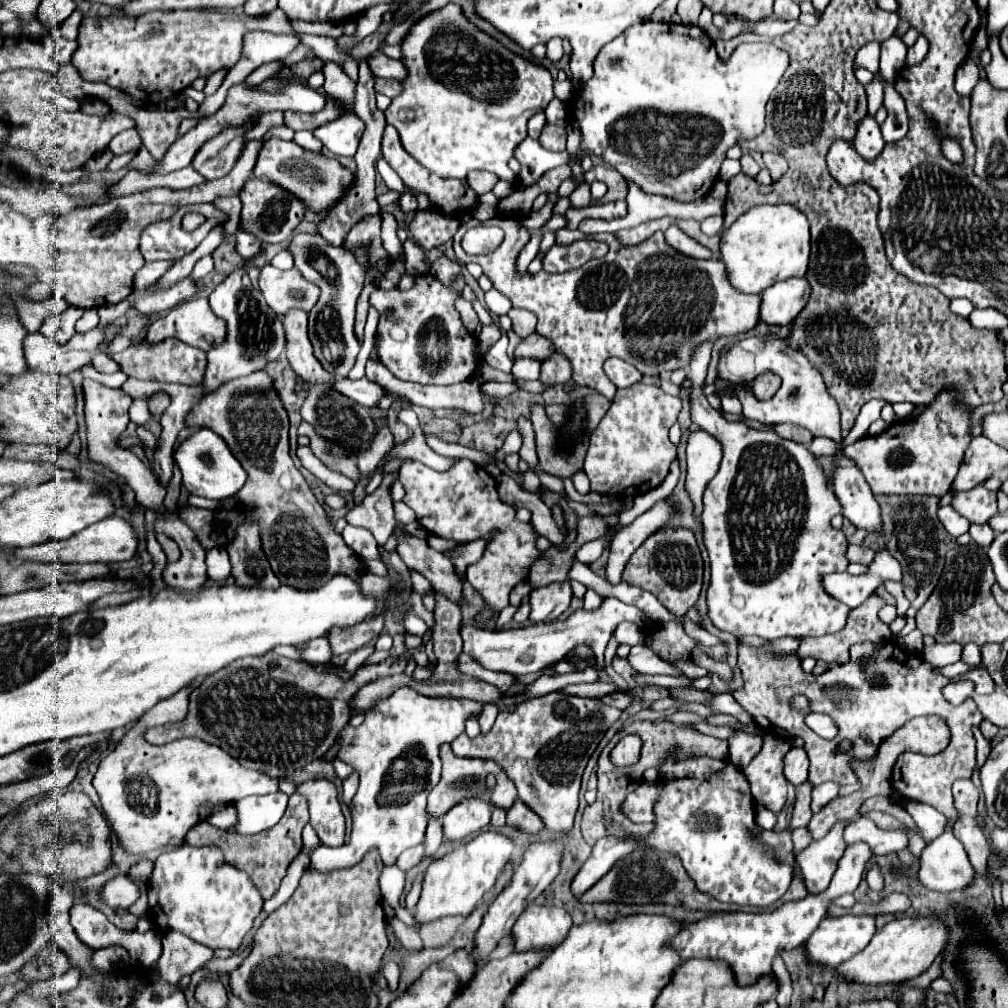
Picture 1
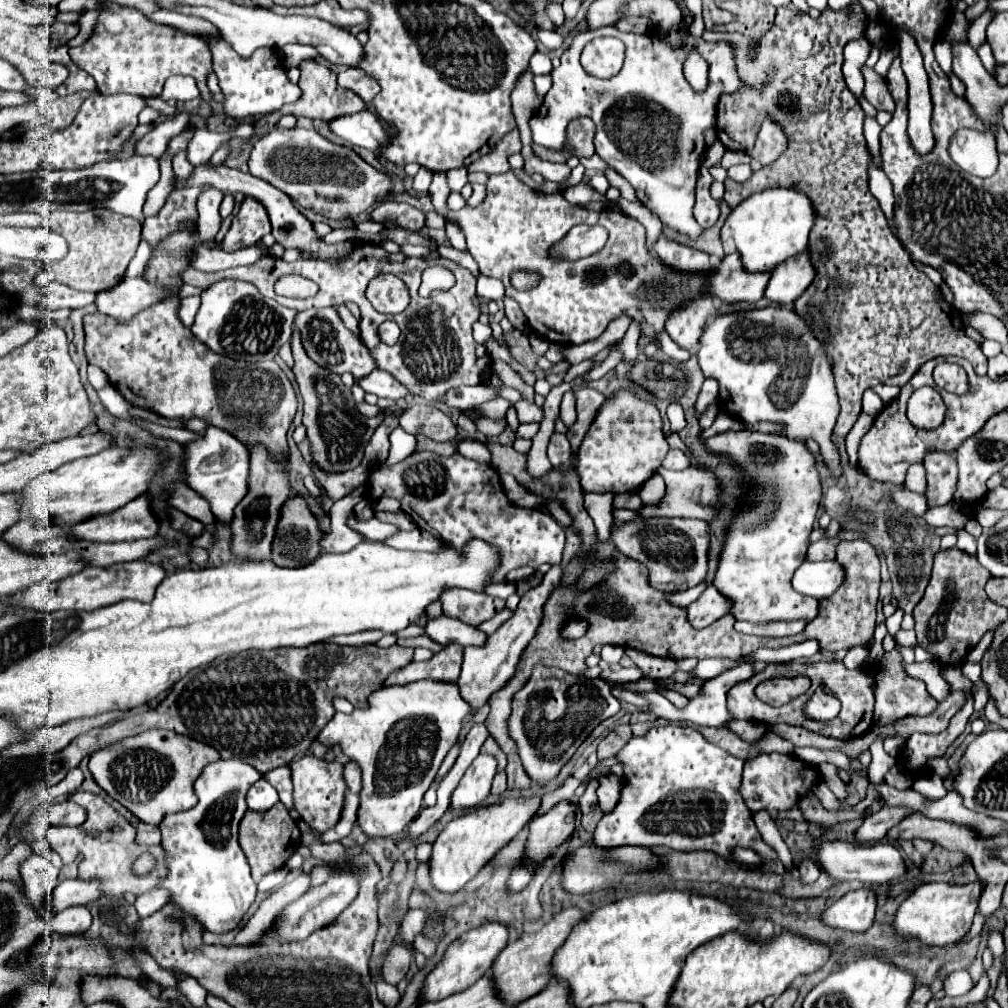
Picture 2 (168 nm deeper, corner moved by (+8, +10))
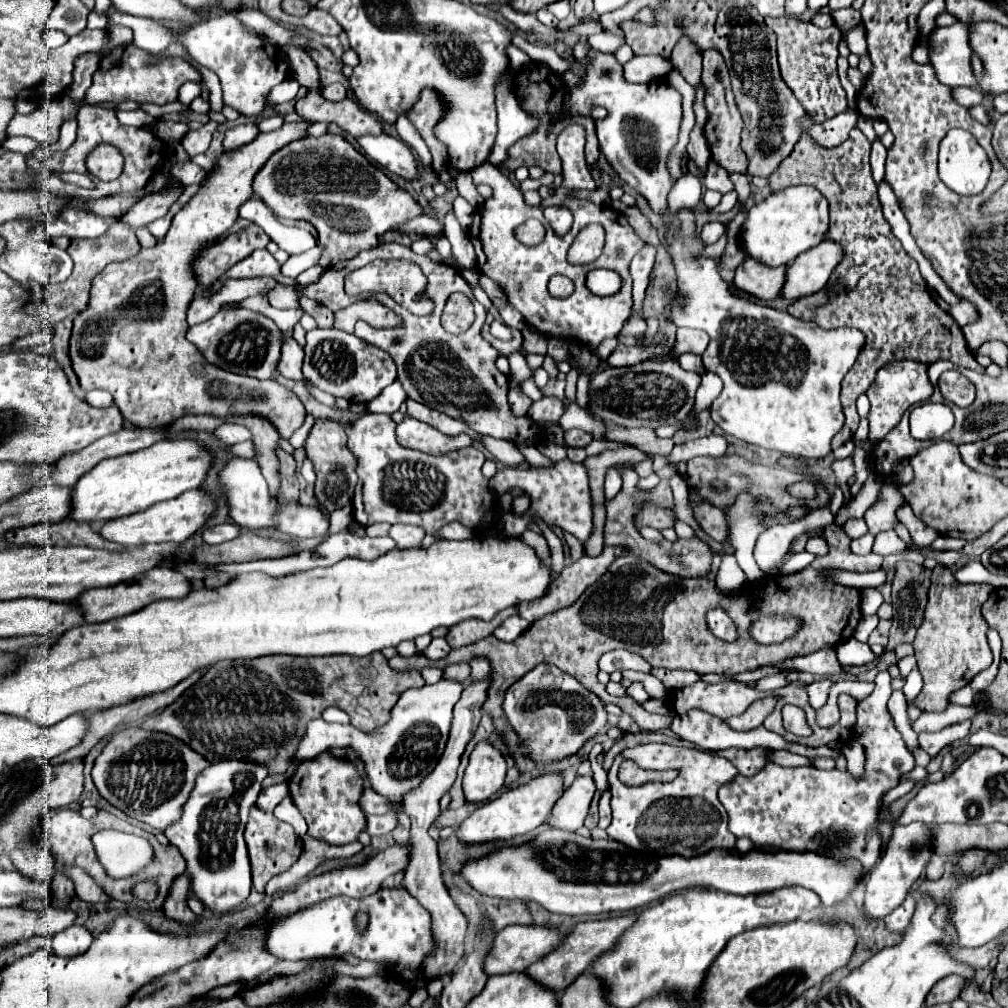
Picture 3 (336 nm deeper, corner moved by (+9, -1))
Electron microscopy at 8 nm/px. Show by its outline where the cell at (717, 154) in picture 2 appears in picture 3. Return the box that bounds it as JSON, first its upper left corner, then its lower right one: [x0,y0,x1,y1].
[669,172,703,210]

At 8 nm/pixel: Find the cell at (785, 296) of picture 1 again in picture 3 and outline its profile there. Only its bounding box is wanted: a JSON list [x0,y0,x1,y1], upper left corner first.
[781,240,843,302]

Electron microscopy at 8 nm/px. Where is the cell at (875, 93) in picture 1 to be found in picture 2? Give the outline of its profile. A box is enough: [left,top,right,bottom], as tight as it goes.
[864,117,882,167]

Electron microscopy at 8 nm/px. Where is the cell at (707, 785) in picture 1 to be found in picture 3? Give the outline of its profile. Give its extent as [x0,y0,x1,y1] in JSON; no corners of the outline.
[607,744,739,856]

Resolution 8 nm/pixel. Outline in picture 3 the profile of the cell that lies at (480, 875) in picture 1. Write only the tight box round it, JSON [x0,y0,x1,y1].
[457,774,563,844]

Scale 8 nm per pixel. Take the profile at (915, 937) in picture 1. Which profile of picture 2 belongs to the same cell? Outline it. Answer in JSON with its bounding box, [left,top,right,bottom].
[894,881,984,945]

